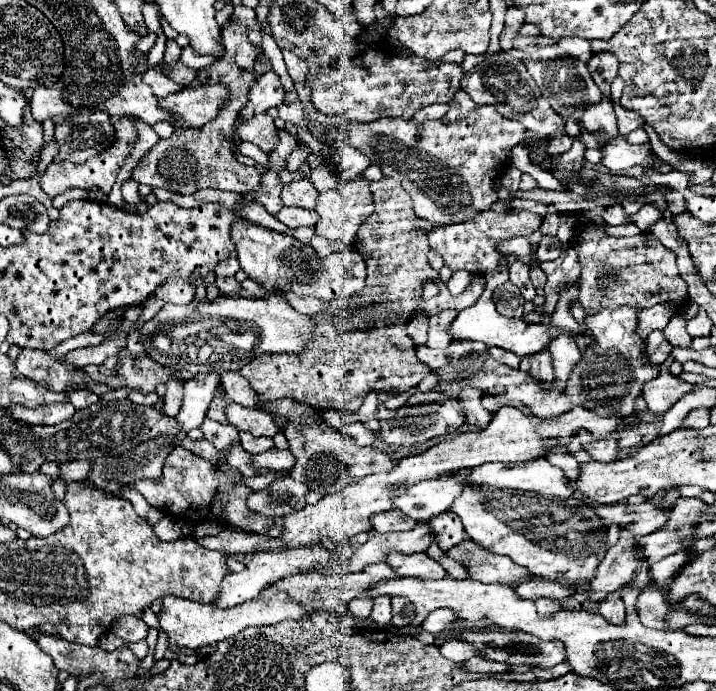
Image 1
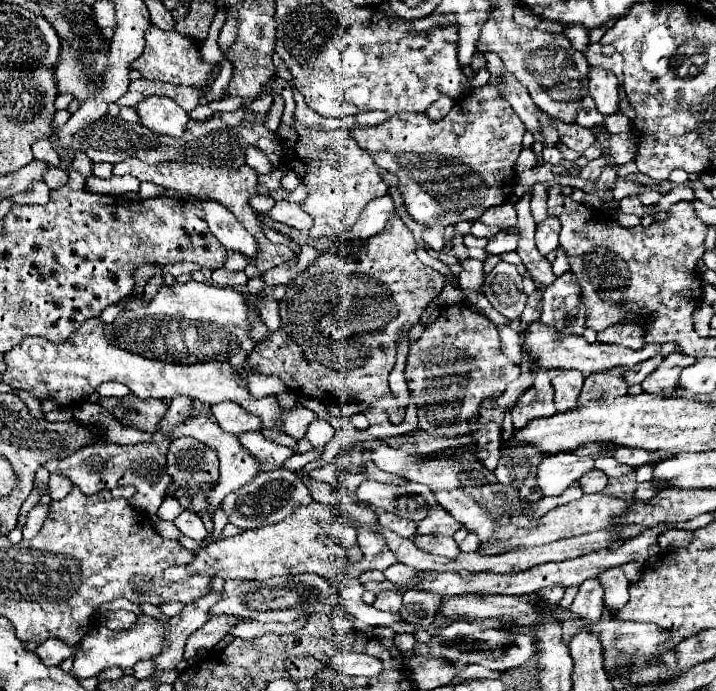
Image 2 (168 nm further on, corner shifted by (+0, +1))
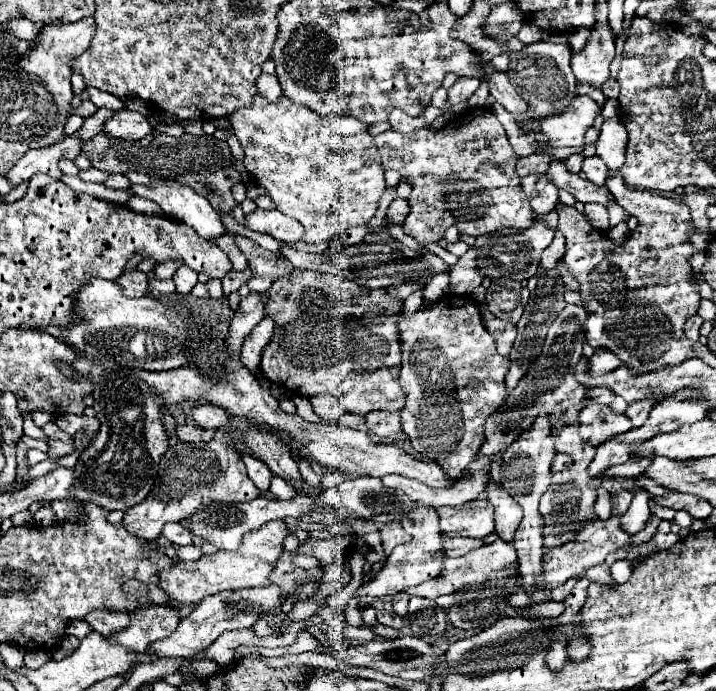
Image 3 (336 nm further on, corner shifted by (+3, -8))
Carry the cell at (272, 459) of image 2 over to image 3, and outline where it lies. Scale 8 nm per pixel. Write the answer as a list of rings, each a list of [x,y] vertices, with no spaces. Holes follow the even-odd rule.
[[[243,454],[241,458],[243,458],[243,462],[245,462],[247,476],[251,478],[251,482],[253,482],[261,492],[267,492],[267,490],[269,490],[269,480],[271,480],[271,476],[273,476],[271,470],[269,470],[269,466],[267,466],[263,460],[255,458],[253,454]]]

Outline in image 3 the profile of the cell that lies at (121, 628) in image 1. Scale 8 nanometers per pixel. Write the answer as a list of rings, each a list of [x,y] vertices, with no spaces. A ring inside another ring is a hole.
[[[91,610],[91,614],[87,614],[85,620],[93,626],[95,632],[103,636],[111,636],[129,626],[129,614],[111,610]]]

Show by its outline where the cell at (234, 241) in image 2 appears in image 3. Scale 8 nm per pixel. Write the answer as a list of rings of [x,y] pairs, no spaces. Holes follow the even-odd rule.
[[[159,178],[155,180],[151,186],[129,186],[127,188],[131,194],[137,194],[137,196],[143,196],[143,198],[149,198],[153,202],[157,202],[161,206],[161,210],[167,214],[167,216],[173,216],[185,224],[189,224],[191,228],[195,228],[195,232],[205,238],[205,240],[215,240],[223,234],[227,234],[219,214],[213,210],[213,206],[209,204],[207,198],[203,198],[201,194],[197,194],[195,190],[191,190],[189,186],[181,186],[181,184],[173,184],[171,180],[167,178]]]

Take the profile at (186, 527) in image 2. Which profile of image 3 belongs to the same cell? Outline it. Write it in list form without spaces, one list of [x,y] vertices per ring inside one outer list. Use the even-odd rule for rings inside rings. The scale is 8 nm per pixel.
[[[173,522],[173,524],[163,526],[161,534],[163,534],[169,542],[173,542],[175,546],[187,546],[187,544],[191,544],[191,538],[193,538],[193,534],[191,534],[181,522]]]

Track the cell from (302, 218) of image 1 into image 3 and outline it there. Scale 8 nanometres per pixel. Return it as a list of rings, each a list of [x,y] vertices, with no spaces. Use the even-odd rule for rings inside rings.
[[[257,208],[253,214],[245,216],[245,224],[249,230],[269,234],[275,240],[287,242],[287,244],[295,244],[303,238],[303,226],[295,218],[285,216],[279,210]]]

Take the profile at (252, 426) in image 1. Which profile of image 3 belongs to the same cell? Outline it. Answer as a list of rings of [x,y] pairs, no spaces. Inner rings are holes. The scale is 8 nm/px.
[[[211,404],[195,406],[191,414],[193,414],[195,424],[201,428],[207,428],[207,430],[221,430],[221,428],[227,428],[231,422],[229,414],[223,408],[217,408]]]

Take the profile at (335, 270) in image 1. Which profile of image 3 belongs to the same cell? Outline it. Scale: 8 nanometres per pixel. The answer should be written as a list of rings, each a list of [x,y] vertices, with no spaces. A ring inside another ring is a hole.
[[[267,316],[253,328],[253,332],[251,332],[251,334],[245,338],[245,342],[243,342],[241,360],[243,360],[243,364],[245,364],[253,374],[259,372],[261,352],[263,352],[263,348],[269,344],[269,340],[273,338],[273,330],[275,330],[275,324],[273,324],[273,320]]]

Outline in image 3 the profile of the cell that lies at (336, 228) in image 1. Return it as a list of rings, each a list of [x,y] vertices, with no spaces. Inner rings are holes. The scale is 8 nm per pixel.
[[[259,94],[253,98],[253,104],[251,104],[249,108],[241,108],[241,110],[237,110],[237,112],[231,114],[231,124],[233,124],[233,128],[235,128],[237,140],[241,142],[243,150],[245,150],[245,168],[247,168],[247,172],[257,180],[257,184],[261,184],[261,186],[269,192],[269,196],[273,198],[275,206],[277,206],[283,214],[293,216],[293,218],[297,218],[297,220],[303,224],[303,228],[305,228],[303,240],[305,240],[307,244],[329,242],[329,240],[335,238],[337,234],[343,234],[343,232],[347,232],[349,228],[361,226],[361,224],[365,224],[367,220],[373,218],[373,214],[375,214],[375,210],[377,210],[377,204],[379,204],[379,200],[381,200],[381,196],[383,196],[383,192],[385,192],[385,178],[383,178],[381,158],[377,156],[377,148],[375,148],[375,144],[373,144],[373,138],[367,134],[367,124],[363,124],[363,122],[359,122],[359,120],[355,120],[355,118],[351,118],[351,116],[347,116],[347,114],[341,114],[341,116],[319,116],[319,114],[311,112],[309,108],[291,102],[287,96],[281,96],[277,102],[269,104],[269,102],[267,102],[263,96],[259,96]]]

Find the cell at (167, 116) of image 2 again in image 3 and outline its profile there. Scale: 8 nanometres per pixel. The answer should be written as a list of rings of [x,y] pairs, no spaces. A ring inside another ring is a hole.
[[[119,110],[113,118],[105,124],[105,134],[111,138],[125,138],[125,140],[141,140],[153,132],[149,120],[133,110]]]

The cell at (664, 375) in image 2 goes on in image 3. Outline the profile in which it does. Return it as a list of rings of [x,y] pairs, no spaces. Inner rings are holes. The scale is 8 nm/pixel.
[[[655,398],[637,400],[637,402],[629,404],[629,408],[625,410],[625,414],[631,418],[633,426],[637,428],[637,426],[641,426],[641,424],[645,424],[645,422],[647,422],[647,418],[649,418],[649,412],[651,412],[651,408],[653,408],[655,404],[657,404],[657,400],[655,400]]]

